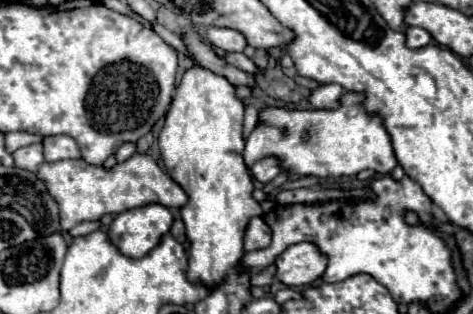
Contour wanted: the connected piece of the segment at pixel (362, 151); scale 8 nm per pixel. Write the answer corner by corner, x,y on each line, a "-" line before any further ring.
343,93
337,109
287,109
263,105
259,109
257,127
245,141
243,159
251,167
265,157
279,159
287,173
315,177
347,177
363,169
387,175
395,169
395,153
391,137
379,115
363,107
363,93

